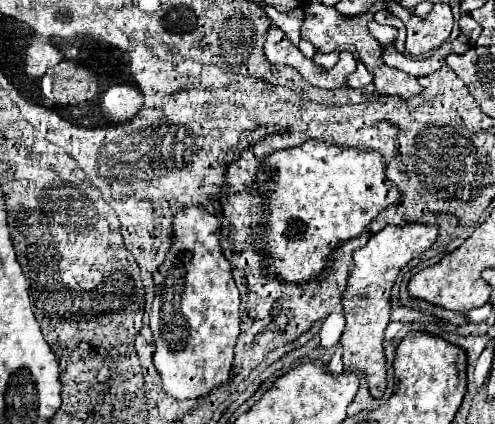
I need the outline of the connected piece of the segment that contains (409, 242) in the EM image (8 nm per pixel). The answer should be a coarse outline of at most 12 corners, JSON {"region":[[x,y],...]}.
{"region":[[430,224],[386,226],[354,252],[342,296],[344,370],[386,390],[382,342],[398,272]]}

